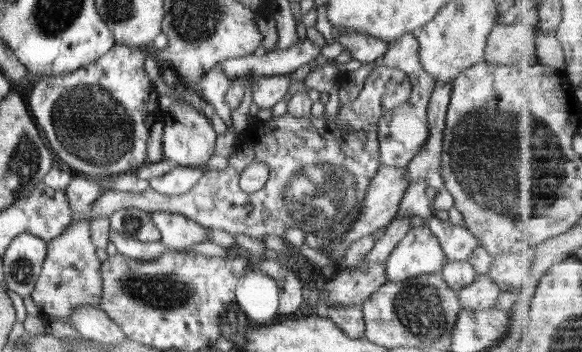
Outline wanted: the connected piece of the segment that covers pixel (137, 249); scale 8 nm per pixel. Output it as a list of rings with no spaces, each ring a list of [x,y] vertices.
[[[111,229],[109,241],[112,241],[116,245],[118,253],[138,260],[152,261],[170,250],[161,241],[150,243],[141,242],[135,236],[117,234]]]

